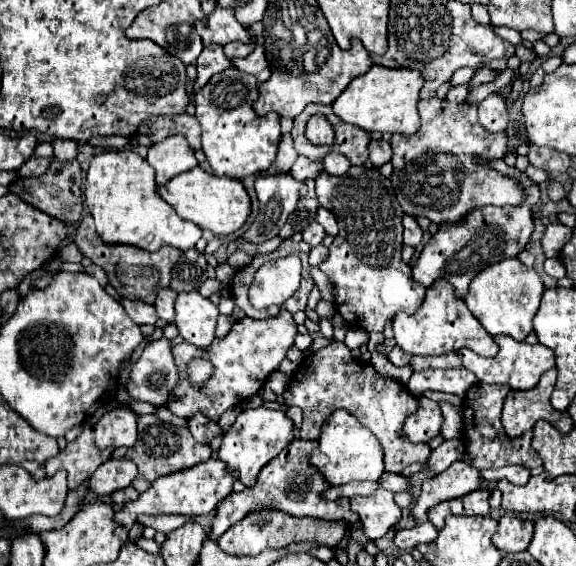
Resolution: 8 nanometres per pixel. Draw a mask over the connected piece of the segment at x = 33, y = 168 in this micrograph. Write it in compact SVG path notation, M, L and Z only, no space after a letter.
M32 156L28 162L24 162L24 164L16 170L16 174L18 174L20 178L40 176L40 174L46 172L46 168L48 168L50 162L52 162L52 158L36 158L36 156Z

